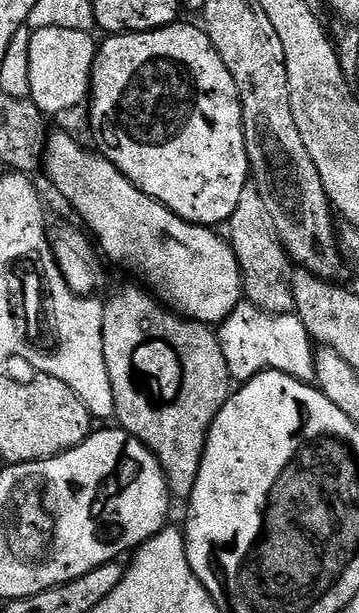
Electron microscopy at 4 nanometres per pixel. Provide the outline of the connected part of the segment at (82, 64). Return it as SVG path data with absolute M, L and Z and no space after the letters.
M39 29L34 31L29 38L29 77L31 86L29 87L28 99L35 102L35 106L40 112L44 112L46 117L53 118L60 112L69 112L72 108L77 108L86 103L91 92L93 82L93 63L97 57L98 41L87 32L67 29Z

